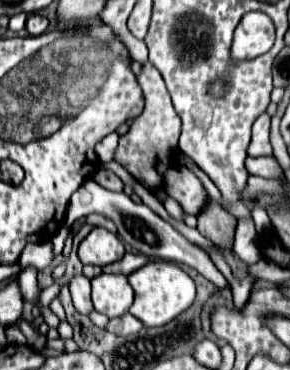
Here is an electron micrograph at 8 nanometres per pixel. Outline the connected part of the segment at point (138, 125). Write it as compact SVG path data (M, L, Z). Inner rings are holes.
M149 61L143 65L137 81L145 95L145 109L133 121L129 133L121 137L117 153L115 153L115 161L121 163L159 201L163 201L167 197L163 191L163 177L165 177L167 169L173 165L171 155L173 155L173 149L177 149L177 141L179 141L179 133L181 133L181 119L171 105L171 97L169 97L169 91L165 87L161 73L157 73L157 69Z

